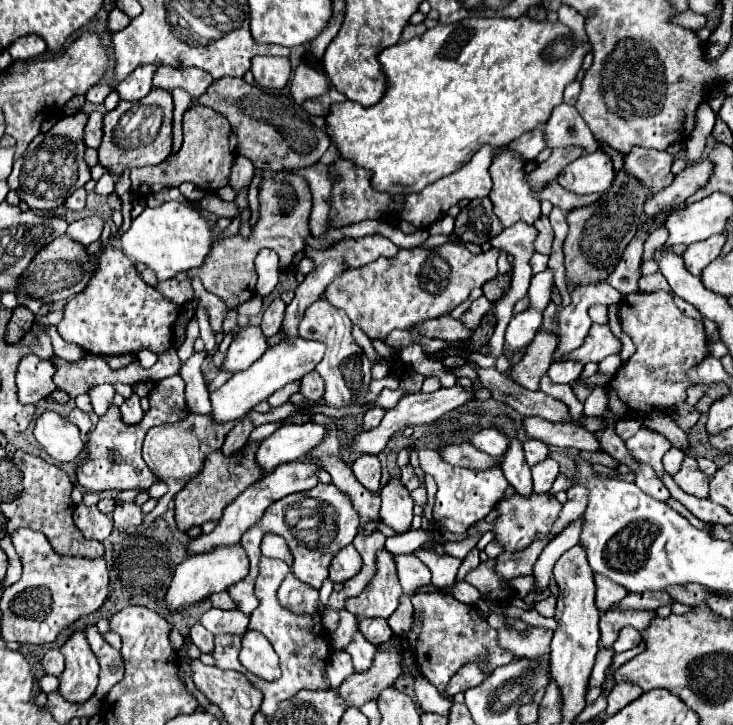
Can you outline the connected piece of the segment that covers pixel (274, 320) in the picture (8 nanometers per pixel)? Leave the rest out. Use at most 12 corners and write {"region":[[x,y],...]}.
{"region":[[274,299],[264,311],[262,333],[272,337],[280,331],[286,303]]}

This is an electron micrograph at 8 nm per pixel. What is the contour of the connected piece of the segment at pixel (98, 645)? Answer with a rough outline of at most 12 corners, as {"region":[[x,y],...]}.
{"region":[[88,627],[88,639],[100,663],[100,683],[96,697],[108,691],[124,677],[120,653],[112,649],[98,633]]}

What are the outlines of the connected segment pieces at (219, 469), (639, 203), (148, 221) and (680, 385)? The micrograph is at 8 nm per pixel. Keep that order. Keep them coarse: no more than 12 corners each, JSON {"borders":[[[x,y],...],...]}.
{"borders":[[[258,443],[208,455],[174,497],[180,531],[218,521],[262,477]],[[618,171],[568,211],[566,279],[606,279],[638,231],[648,189]],[[146,207],[122,253],[160,281],[200,267],[212,229],[198,211]],[[666,291],[622,297],[636,353],[606,385],[618,419],[674,413],[708,357]]]}

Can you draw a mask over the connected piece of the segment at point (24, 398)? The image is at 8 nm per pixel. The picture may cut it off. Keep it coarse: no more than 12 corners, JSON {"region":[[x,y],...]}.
{"region":[[24,357],[16,385],[20,403],[38,403],[48,397],[52,361]]}

